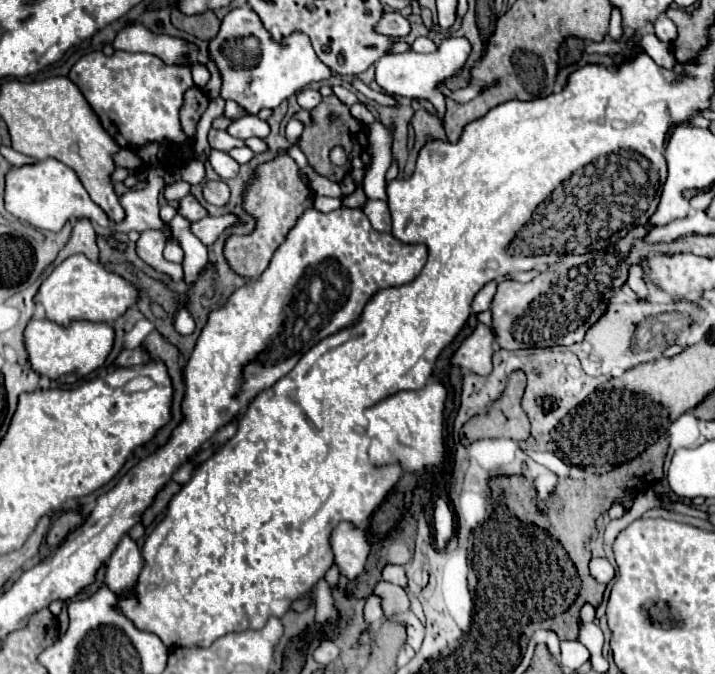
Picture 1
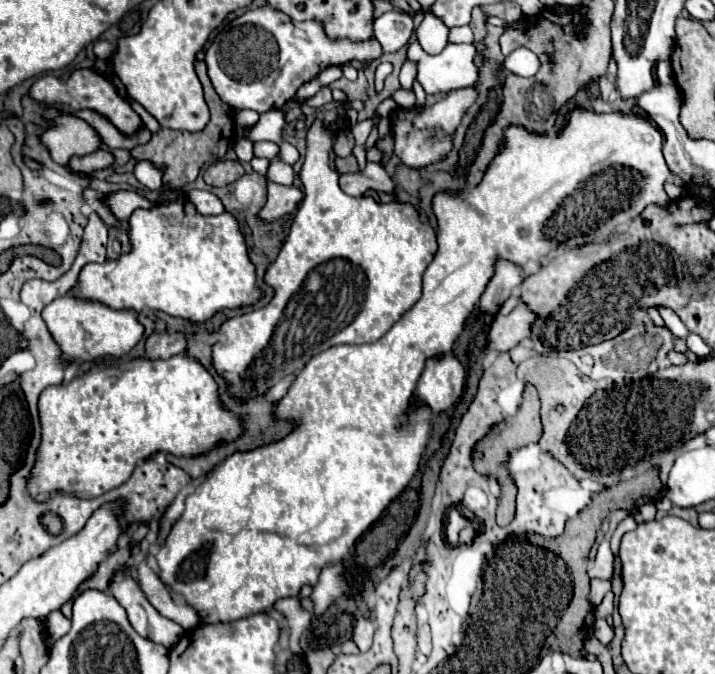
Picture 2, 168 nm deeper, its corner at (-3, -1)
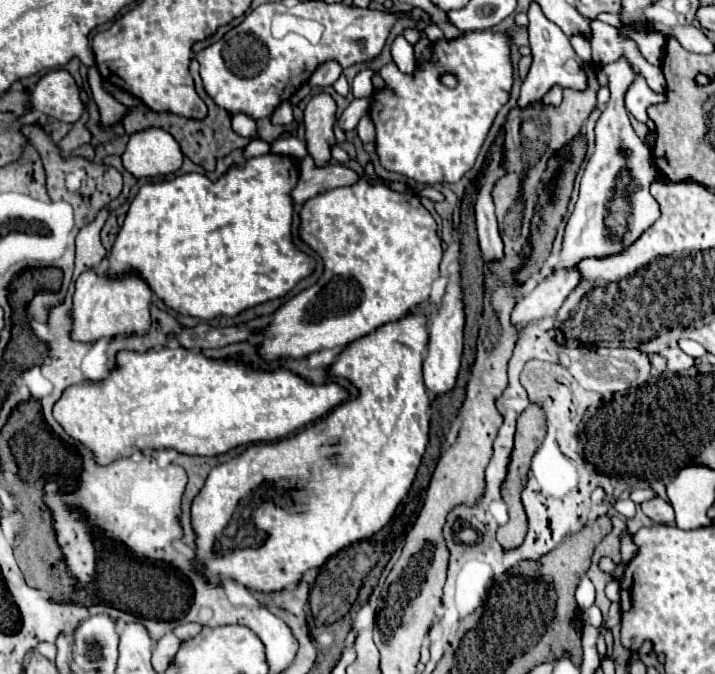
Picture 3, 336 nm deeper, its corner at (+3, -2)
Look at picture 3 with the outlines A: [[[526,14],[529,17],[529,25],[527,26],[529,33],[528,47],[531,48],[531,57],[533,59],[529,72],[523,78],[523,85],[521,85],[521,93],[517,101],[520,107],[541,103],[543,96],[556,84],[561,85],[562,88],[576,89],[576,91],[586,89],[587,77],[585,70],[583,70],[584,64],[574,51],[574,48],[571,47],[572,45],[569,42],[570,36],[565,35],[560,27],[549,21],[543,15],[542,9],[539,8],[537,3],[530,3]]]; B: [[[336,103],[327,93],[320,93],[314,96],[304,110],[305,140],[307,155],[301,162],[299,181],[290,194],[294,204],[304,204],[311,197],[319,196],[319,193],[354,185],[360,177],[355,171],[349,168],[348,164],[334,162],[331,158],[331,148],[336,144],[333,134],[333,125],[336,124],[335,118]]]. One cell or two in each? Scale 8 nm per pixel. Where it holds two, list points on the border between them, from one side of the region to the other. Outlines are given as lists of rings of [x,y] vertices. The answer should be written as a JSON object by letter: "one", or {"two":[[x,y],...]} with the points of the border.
{"A":"one","B":{"two":[[307,154],[316,165],[326,165],[332,161]]}}

